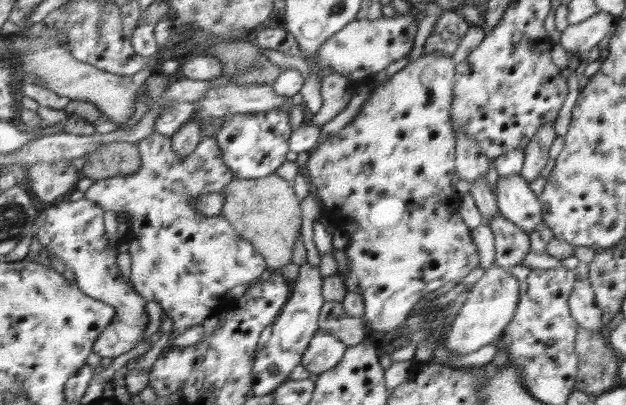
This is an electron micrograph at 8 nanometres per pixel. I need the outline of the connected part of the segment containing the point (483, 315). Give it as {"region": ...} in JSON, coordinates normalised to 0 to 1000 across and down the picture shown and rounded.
{"region":[[[791,649],[775,664],[772,681],[754,704],[746,738],[732,768],[728,790],[711,825],[711,844],[720,872],[743,877],[786,849],[805,827],[813,798],[818,798],[824,763],[831,753],[829,699],[816,672]]]}

